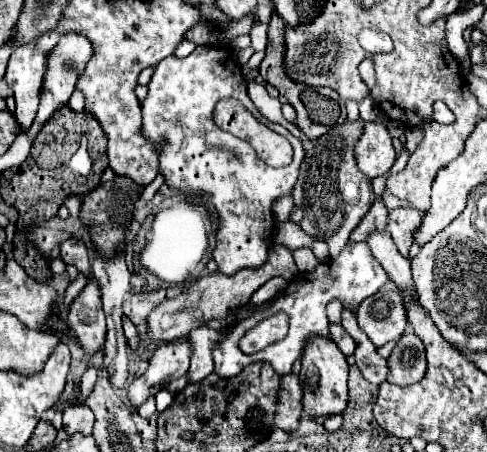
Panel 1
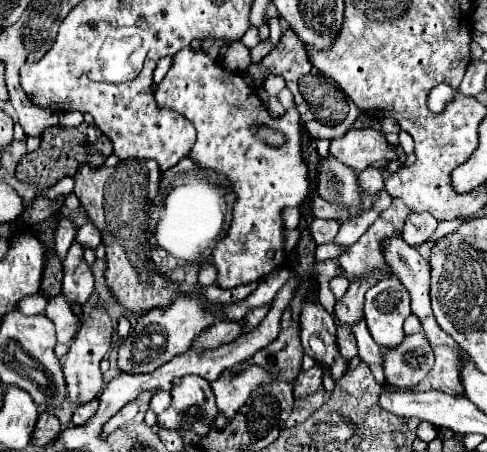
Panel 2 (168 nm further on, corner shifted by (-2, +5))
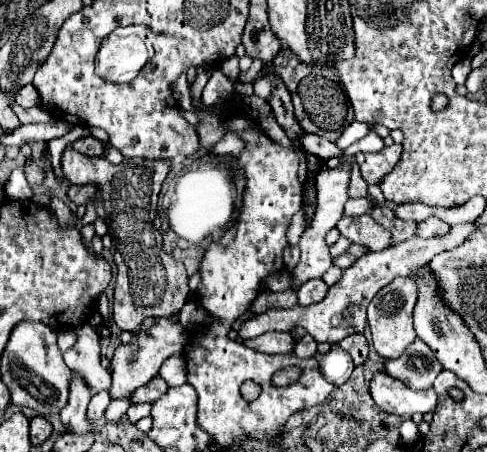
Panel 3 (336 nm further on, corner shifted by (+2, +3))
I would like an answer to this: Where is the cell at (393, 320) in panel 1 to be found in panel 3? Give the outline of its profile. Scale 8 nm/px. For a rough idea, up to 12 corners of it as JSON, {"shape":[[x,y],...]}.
{"shape":[[394,279],[368,305],[372,345],[396,359],[416,339],[416,281]]}

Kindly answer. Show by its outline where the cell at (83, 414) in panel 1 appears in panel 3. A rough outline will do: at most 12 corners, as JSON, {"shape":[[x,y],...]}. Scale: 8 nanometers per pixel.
{"shape":[[108,391],[95,394],[88,405],[88,421],[104,417],[111,397]]}

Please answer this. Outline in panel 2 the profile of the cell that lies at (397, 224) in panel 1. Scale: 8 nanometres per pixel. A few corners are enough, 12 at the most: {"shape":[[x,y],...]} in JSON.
{"shape":[[412,213],[402,237],[418,247],[432,237],[438,219],[430,213]]}

